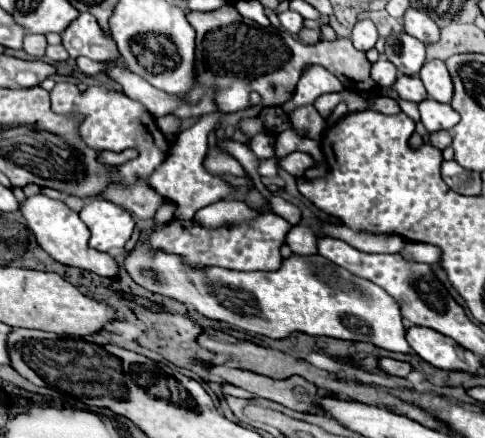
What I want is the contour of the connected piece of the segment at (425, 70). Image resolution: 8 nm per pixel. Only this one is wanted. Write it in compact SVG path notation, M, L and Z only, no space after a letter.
M441 60L425 62L425 66L419 72L419 78L423 80L429 98L433 98L437 102L445 102L445 104L451 102L453 82L451 82L445 62L441 62Z

